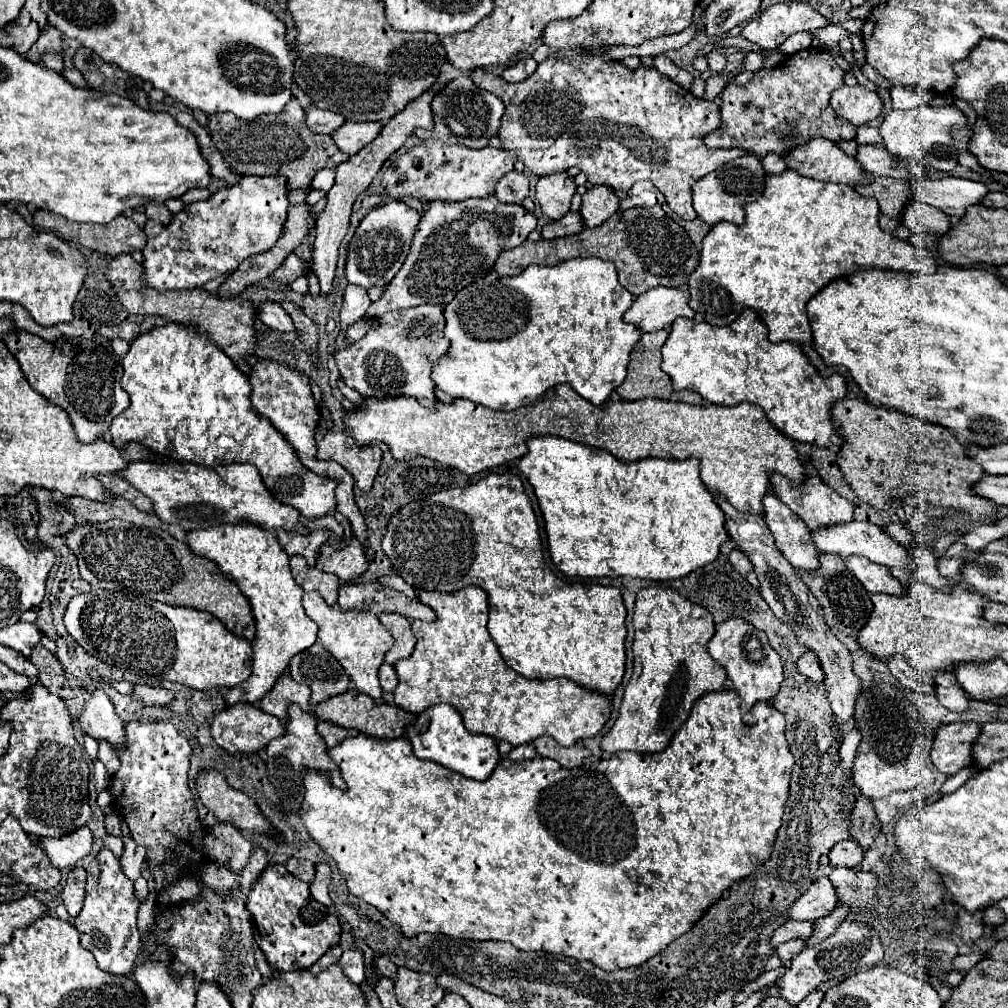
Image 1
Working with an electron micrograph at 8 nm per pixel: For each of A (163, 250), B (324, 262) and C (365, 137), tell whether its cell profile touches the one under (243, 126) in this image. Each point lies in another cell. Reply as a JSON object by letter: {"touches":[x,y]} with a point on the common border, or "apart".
{"A":{"touches":[270,174]},"B":{"touches":[342,162]},"C":{"touches":[337,146]}}

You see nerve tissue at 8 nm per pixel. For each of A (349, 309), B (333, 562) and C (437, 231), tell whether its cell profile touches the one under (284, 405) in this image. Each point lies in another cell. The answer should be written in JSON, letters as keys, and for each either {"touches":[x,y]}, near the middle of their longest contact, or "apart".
{"A":"apart","B":{"touches":[359,541]},"C":"apart"}

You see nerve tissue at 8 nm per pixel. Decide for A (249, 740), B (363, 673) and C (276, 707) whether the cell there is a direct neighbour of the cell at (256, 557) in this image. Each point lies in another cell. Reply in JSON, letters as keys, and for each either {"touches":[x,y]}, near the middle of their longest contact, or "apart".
{"A":{"touches":[240,702]},"B":{"touches":[309,617]},"C":{"touches":[271,687]}}

